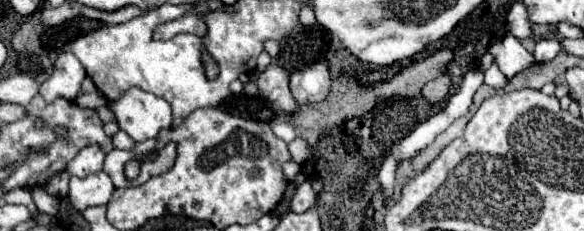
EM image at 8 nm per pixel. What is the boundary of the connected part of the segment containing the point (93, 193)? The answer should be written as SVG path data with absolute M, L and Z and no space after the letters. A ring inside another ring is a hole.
M105 171L91 173L89 177L69 179L69 201L77 211L93 205L105 205L113 193L113 183Z

